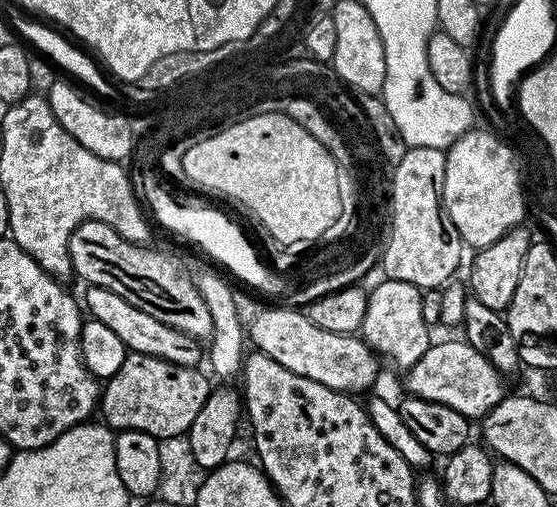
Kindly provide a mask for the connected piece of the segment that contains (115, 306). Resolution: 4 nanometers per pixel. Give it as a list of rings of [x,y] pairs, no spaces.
[[[87,285],[85,291],[87,291],[86,312],[94,320],[105,323],[105,327],[109,327],[109,331],[113,331],[113,335],[117,335],[117,339],[121,339],[121,343],[125,343],[125,347],[130,352],[153,355],[178,365],[198,366],[200,364],[200,342],[196,338],[171,329],[165,323],[161,323],[161,319],[153,319],[153,315],[145,315],[137,307],[133,307],[133,303],[125,303],[125,299],[121,299],[121,295],[109,291],[105,287]]]

